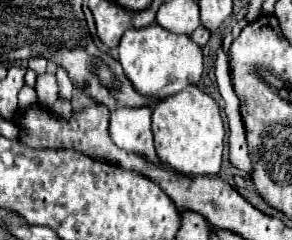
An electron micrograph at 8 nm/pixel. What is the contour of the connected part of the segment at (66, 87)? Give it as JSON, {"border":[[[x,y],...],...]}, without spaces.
{"border":[[[58,68],[56,78],[58,78],[58,86],[60,86],[60,96],[62,96],[62,100],[70,100],[74,86],[72,86],[72,82],[70,82],[70,78],[68,78],[68,74],[66,74],[66,70]]]}

